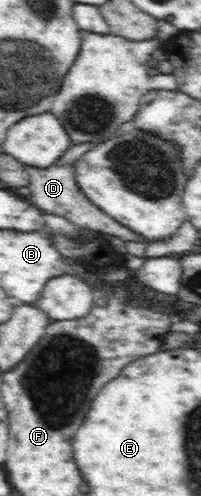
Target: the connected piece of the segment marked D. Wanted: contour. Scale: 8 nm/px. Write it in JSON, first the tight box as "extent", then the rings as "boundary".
{"extent":[23,142,147,243],"boundary":[[[71,142],[67,150],[63,152],[59,159],[49,167],[39,168],[24,164],[25,172],[27,173],[27,181],[23,184],[27,188],[27,196],[30,202],[35,206],[49,212],[49,214],[57,214],[67,217],[73,223],[84,228],[99,229],[105,234],[112,234],[121,238],[123,241],[134,241],[147,243],[145,238],[134,234],[133,230],[128,230],[117,219],[109,216],[109,213],[103,212],[98,206],[95,206],[79,189],[74,181],[74,162],[84,153],[87,152],[93,144]]]}

